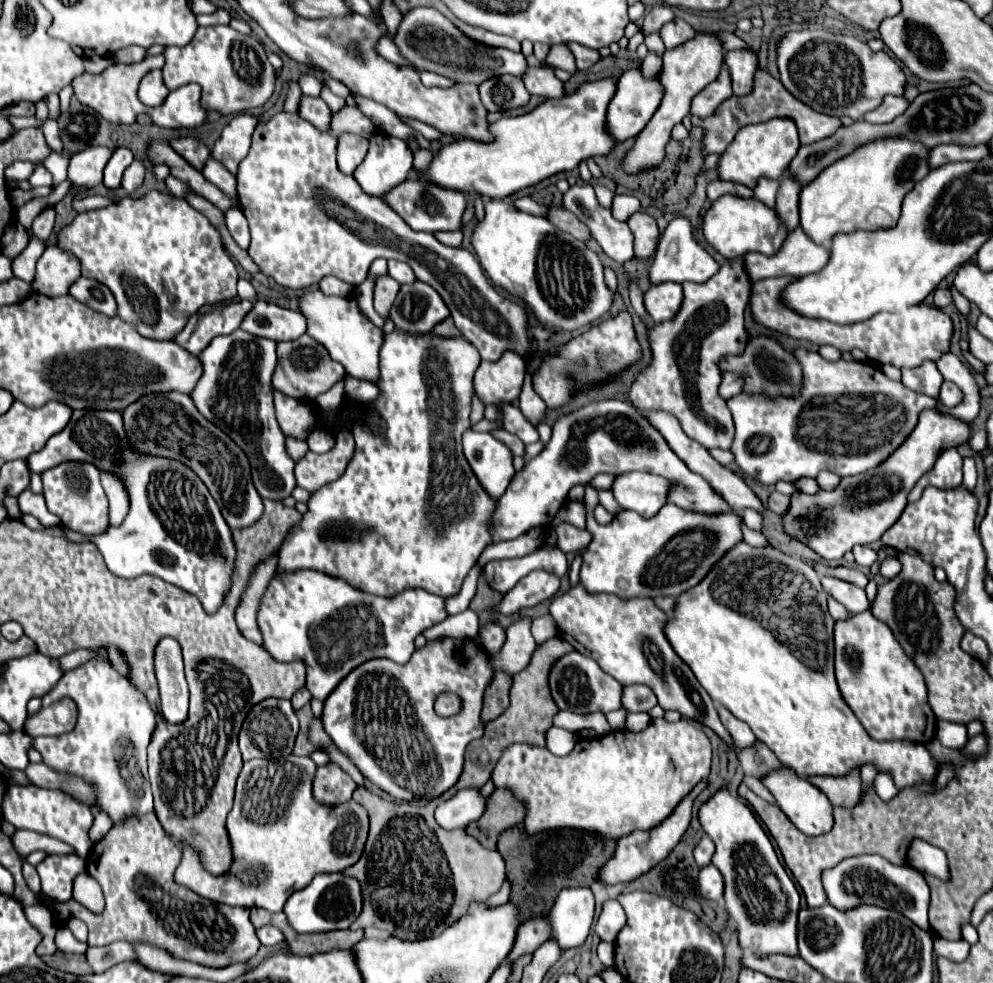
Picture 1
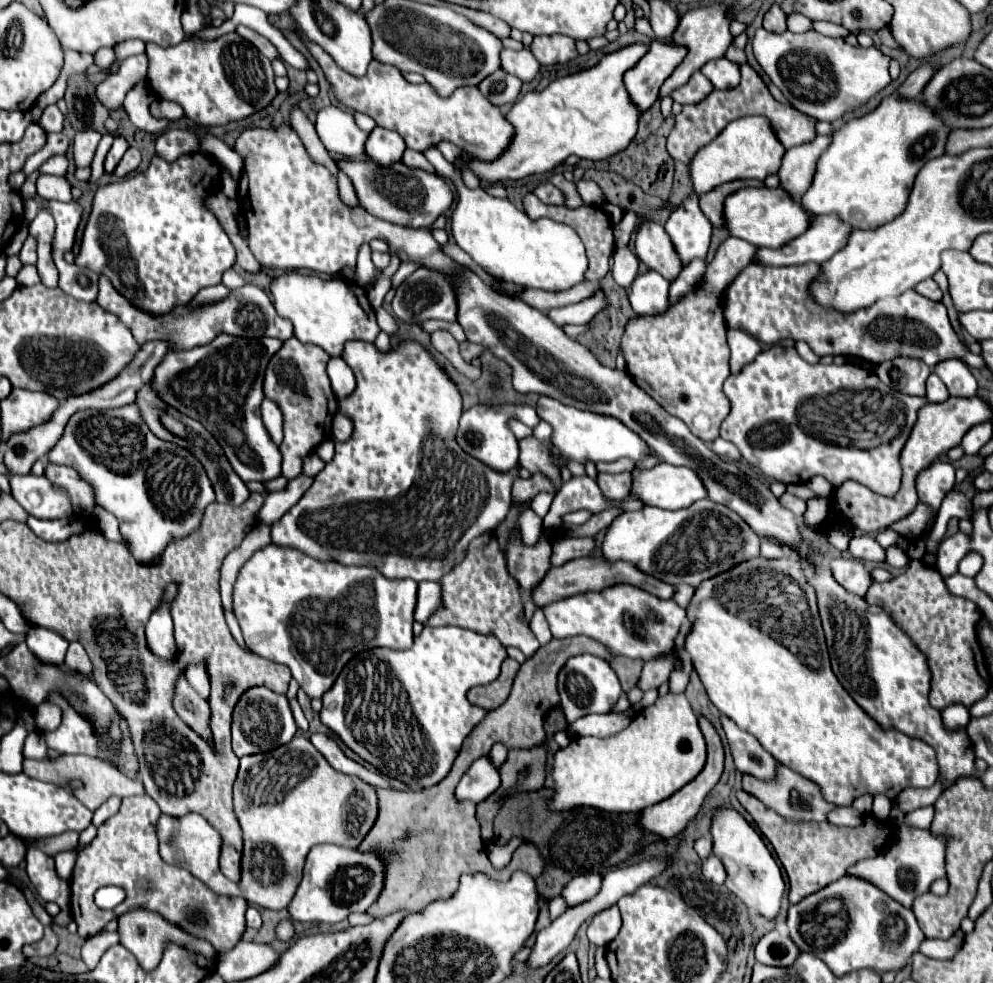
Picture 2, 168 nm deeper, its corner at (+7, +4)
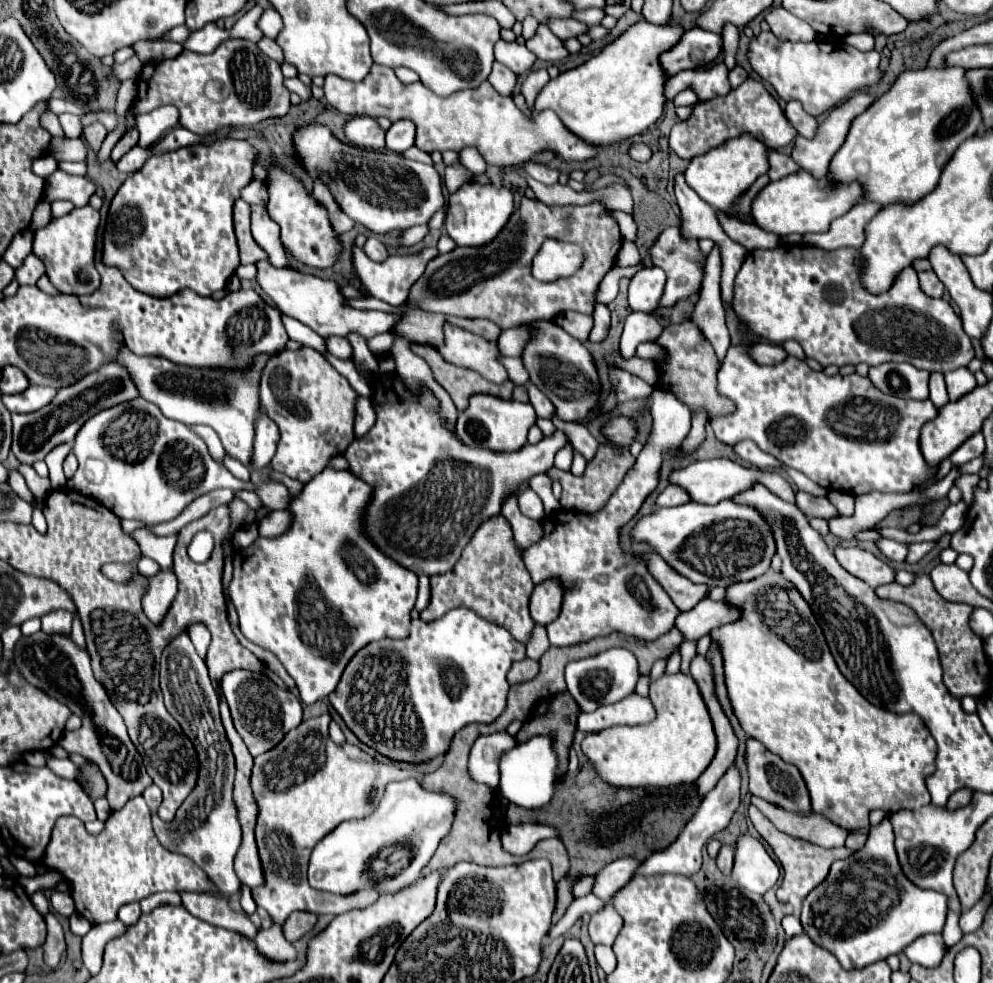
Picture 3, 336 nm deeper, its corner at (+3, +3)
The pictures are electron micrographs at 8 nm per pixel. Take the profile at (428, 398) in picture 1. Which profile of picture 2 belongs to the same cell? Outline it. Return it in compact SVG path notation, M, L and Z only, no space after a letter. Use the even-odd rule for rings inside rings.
M349 341L349 343L345 343L345 353L341 355L341 359L351 367L355 381L357 381L355 391L347 399L339 401L339 411L345 413L347 417L351 417L355 423L353 435L351 435L351 439L347 439L343 443L341 441L335 443L333 461L327 463L323 467L323 471L319 471L315 475L311 489L297 501L297 505L293 505L277 523L271 525L271 541L275 545L287 545L287 547L301 549L303 553L307 553L319 561L339 561L343 565L371 565L371 567L377 567L389 579L407 579L409 577L415 581L439 581L445 573L449 573L457 563L463 561L465 551L475 537L479 537L481 533L485 533L489 529L497 529L499 523L507 517L509 507L511 507L511 485L519 477L521 465L513 467L513 471L507 471L507 473L493 471L491 467L485 467L485 463L481 463L479 459L473 459L463 449L459 449L459 445L455 441L455 433L457 433L459 417L463 411L461 395L459 395L455 383L445 375L445 371L435 363L435 359L417 341L401 341L399 349L391 349L389 353L379 353L375 349L375 345L367 343L367 341Z

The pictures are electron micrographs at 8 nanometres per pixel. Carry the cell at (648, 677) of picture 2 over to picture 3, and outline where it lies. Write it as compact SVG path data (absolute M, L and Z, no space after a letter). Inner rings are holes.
M703 598L695 608L681 612L681 616L677 616L675 626L683 634L683 640L691 642L709 634L713 628L727 624L729 620L737 620L735 608L725 608L725 604L721 602Z

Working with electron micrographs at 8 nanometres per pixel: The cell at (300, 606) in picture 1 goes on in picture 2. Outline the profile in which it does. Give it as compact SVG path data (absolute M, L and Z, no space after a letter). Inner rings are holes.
M275 543L259 549L239 571L233 585L233 611L247 647L273 663L289 667L291 677L311 697L321 699L329 691L349 659L373 647L409 649L413 643L413 611L417 603L417 583L413 579L385 579L375 567L345 567L341 563L321 563L303 551L279 547Z

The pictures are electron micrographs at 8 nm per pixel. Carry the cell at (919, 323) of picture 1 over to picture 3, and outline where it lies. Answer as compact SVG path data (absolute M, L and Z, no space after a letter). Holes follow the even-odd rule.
M797 244L793 246L779 246L775 250L753 250L747 254L741 270L737 272L735 276L735 286L733 286L733 312L737 314L737 318L741 322L745 322L749 326L749 330L753 330L759 338L771 342L771 344L783 344L785 340L797 340L805 354L809 358L815 358L819 364L823 366L829 366L829 364L837 364L837 366L845 366L845 364L859 364L859 362L867 362L869 366L879 366L883 362L909 362L921 370L927 370L927 372L947 372L947 370L953 370L953 368L961 368L961 366L967 366L973 358L975 358L975 350L973 350L973 344L971 344L971 338L963 332L963 326L961 326L961 320L959 316L955 314L955 310L951 308L949 302L945 302L943 298L941 300L935 300L935 298L929 298L921 292L919 288L919 282L917 282L917 272L913 268L907 268L901 276L897 276L897 280L893 282L893 286L889 288L889 292L885 294L879 294L879 296L873 296L869 294L859 278L857 278L857 250L849 250L849 248L841 248L837 252L817 252L817 248L797 248Z

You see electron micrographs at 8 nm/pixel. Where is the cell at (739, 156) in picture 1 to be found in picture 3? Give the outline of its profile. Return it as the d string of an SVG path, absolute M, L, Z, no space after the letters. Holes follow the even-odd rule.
M743 132L741 136L725 140L725 144L719 144L709 152L691 158L689 168L685 170L685 180L709 206L733 212L733 200L739 194L743 194L761 174L767 174L767 170L769 170L769 148L753 134Z

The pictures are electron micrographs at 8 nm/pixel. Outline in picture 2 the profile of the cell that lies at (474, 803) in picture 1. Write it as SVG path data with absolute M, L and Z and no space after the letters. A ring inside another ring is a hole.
M481 755L471 763L471 767L461 777L455 797L457 799L471 799L475 803L487 799L499 787L499 771L491 761L491 755Z

